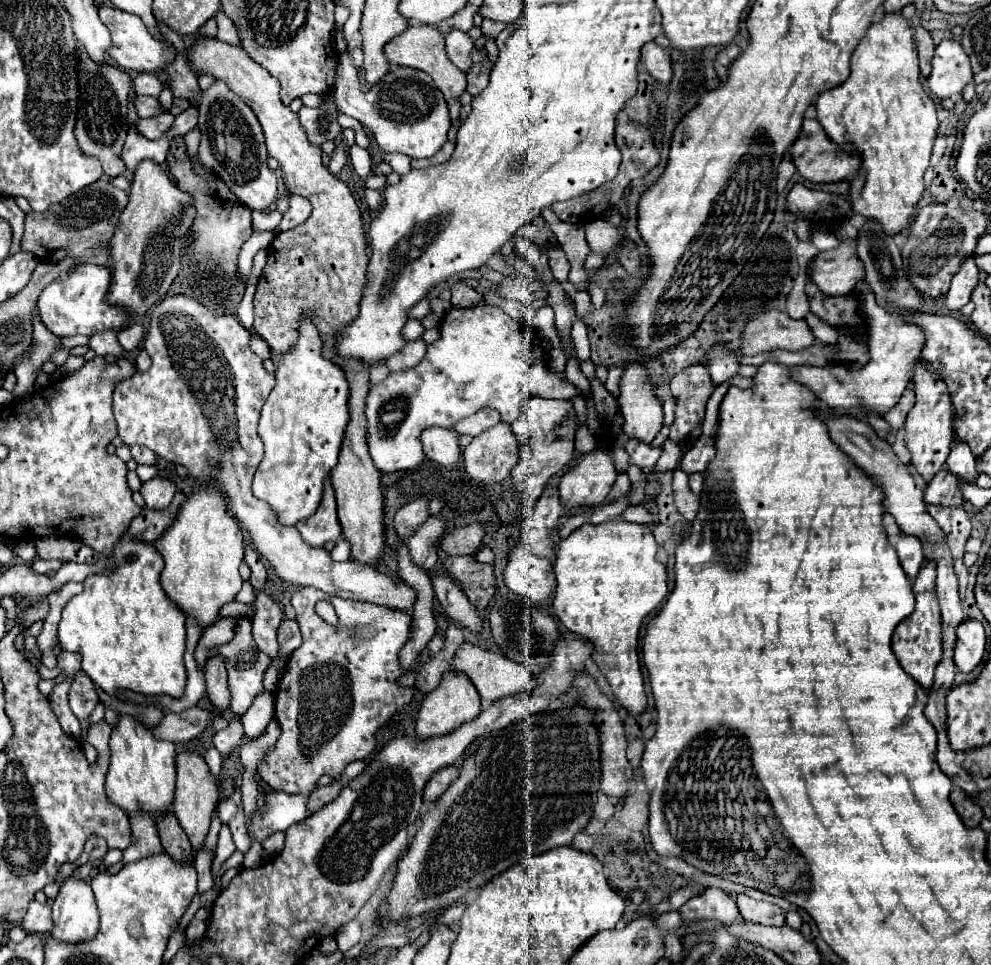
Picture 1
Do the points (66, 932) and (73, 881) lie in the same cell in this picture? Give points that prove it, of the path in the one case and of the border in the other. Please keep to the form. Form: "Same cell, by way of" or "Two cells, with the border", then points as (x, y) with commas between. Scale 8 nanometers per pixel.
Same cell, by way of (68, 930), (80, 905)

